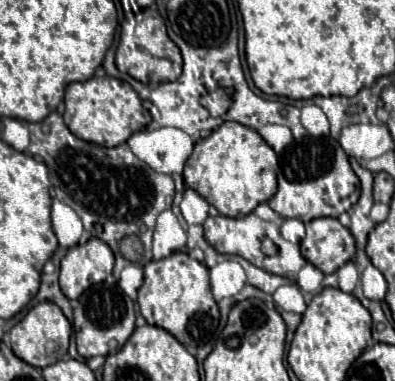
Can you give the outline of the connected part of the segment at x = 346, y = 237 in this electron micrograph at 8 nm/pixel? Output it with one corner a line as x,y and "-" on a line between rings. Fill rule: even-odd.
315,218
307,222
305,228
307,228
307,236
301,240
301,254
323,274
335,272
355,256
355,238
345,226
341,226
337,218

